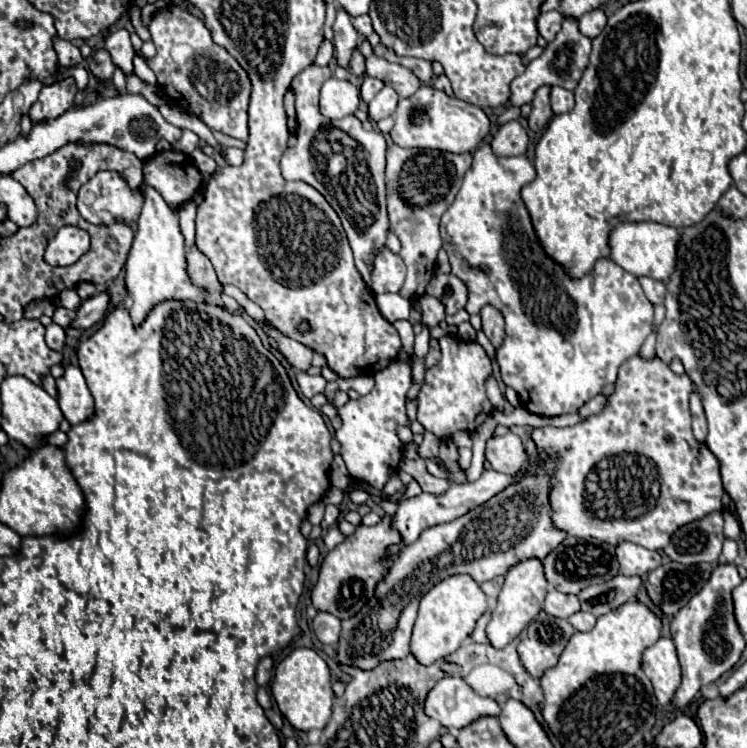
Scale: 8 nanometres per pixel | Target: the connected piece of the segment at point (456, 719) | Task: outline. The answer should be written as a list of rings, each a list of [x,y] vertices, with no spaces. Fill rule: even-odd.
[[[446,676],[430,690],[424,710],[430,718],[440,720],[448,730],[460,730],[480,716],[498,716],[500,704],[476,694],[464,678]]]

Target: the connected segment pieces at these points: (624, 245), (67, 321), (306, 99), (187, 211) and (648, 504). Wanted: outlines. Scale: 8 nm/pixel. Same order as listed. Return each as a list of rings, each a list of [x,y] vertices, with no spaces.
[[[622,222],[610,232],[610,258],[634,276],[648,276],[660,282],[668,282],[676,268],[676,244],[680,242],[680,230],[658,222]]]
[[[58,306],[56,312],[54,312],[54,316],[52,316],[52,320],[58,326],[62,326],[62,328],[68,328],[74,318],[76,318],[76,312],[74,310],[68,310],[68,308],[62,308],[62,306]]]
[[[310,64],[304,72],[296,74],[290,92],[296,96],[296,146],[288,148],[282,156],[282,176],[286,180],[302,180],[314,186],[336,210],[348,234],[354,262],[364,282],[370,286],[370,272],[374,254],[384,246],[386,232],[390,230],[386,212],[386,140],[376,130],[364,130],[356,116],[342,120],[328,120],[320,114],[319,97],[322,84],[332,76],[328,66]]]
[[[186,202],[180,210],[180,230],[186,242],[186,248],[190,248],[194,244],[194,218],[196,218],[196,204],[194,202]]]
[[[636,354],[620,366],[616,390],[608,396],[600,414],[568,428],[534,428],[530,438],[536,444],[538,464],[532,464],[526,474],[544,472],[550,476],[552,524],[576,538],[596,538],[612,546],[634,542],[650,550],[662,550],[676,528],[722,510],[720,498],[725,491],[719,462],[704,443],[694,438],[690,428],[688,400],[692,392],[694,384],[686,374],[674,374],[658,356],[642,358]]]

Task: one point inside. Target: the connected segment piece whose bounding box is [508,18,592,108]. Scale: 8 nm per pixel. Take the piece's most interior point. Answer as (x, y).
(566, 57)

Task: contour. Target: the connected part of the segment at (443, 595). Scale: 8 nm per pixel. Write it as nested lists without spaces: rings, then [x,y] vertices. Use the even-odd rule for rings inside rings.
[[[468,574],[450,576],[448,580],[442,580],[420,600],[418,618],[416,618],[412,640],[410,640],[410,652],[424,666],[434,664],[436,660],[456,652],[456,648],[460,648],[464,638],[472,634],[476,620],[486,610],[488,610],[486,594]]]

